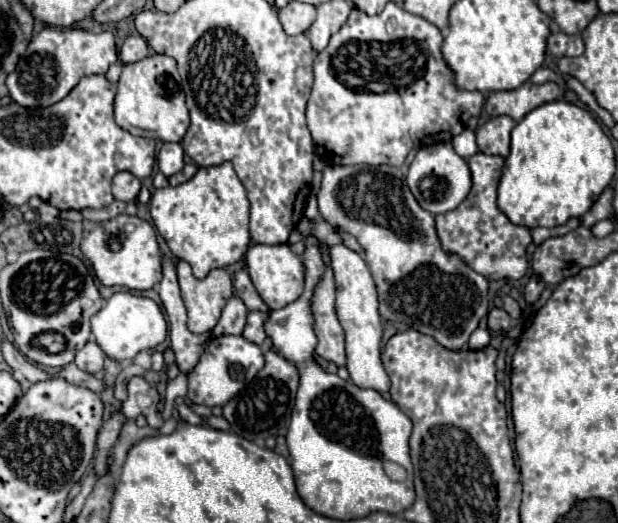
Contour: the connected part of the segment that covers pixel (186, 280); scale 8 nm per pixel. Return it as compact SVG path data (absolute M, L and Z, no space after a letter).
M183 260L177 262L177 276L181 286L181 298L187 308L187 328L193 334L203 334L215 328L221 310L227 302L225 296L233 296L233 282L225 268L211 270L203 280L191 274L191 266Z

